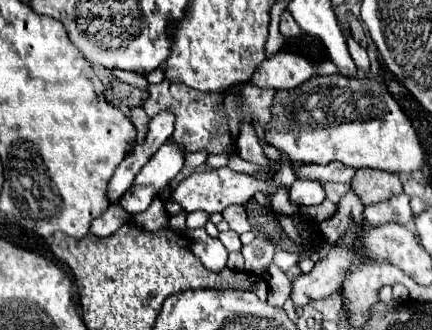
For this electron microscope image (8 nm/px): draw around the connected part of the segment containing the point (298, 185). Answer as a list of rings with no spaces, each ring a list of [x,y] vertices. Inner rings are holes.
[[[295,180],[291,186],[291,200],[299,206],[317,206],[325,200],[325,190],[313,180]]]

